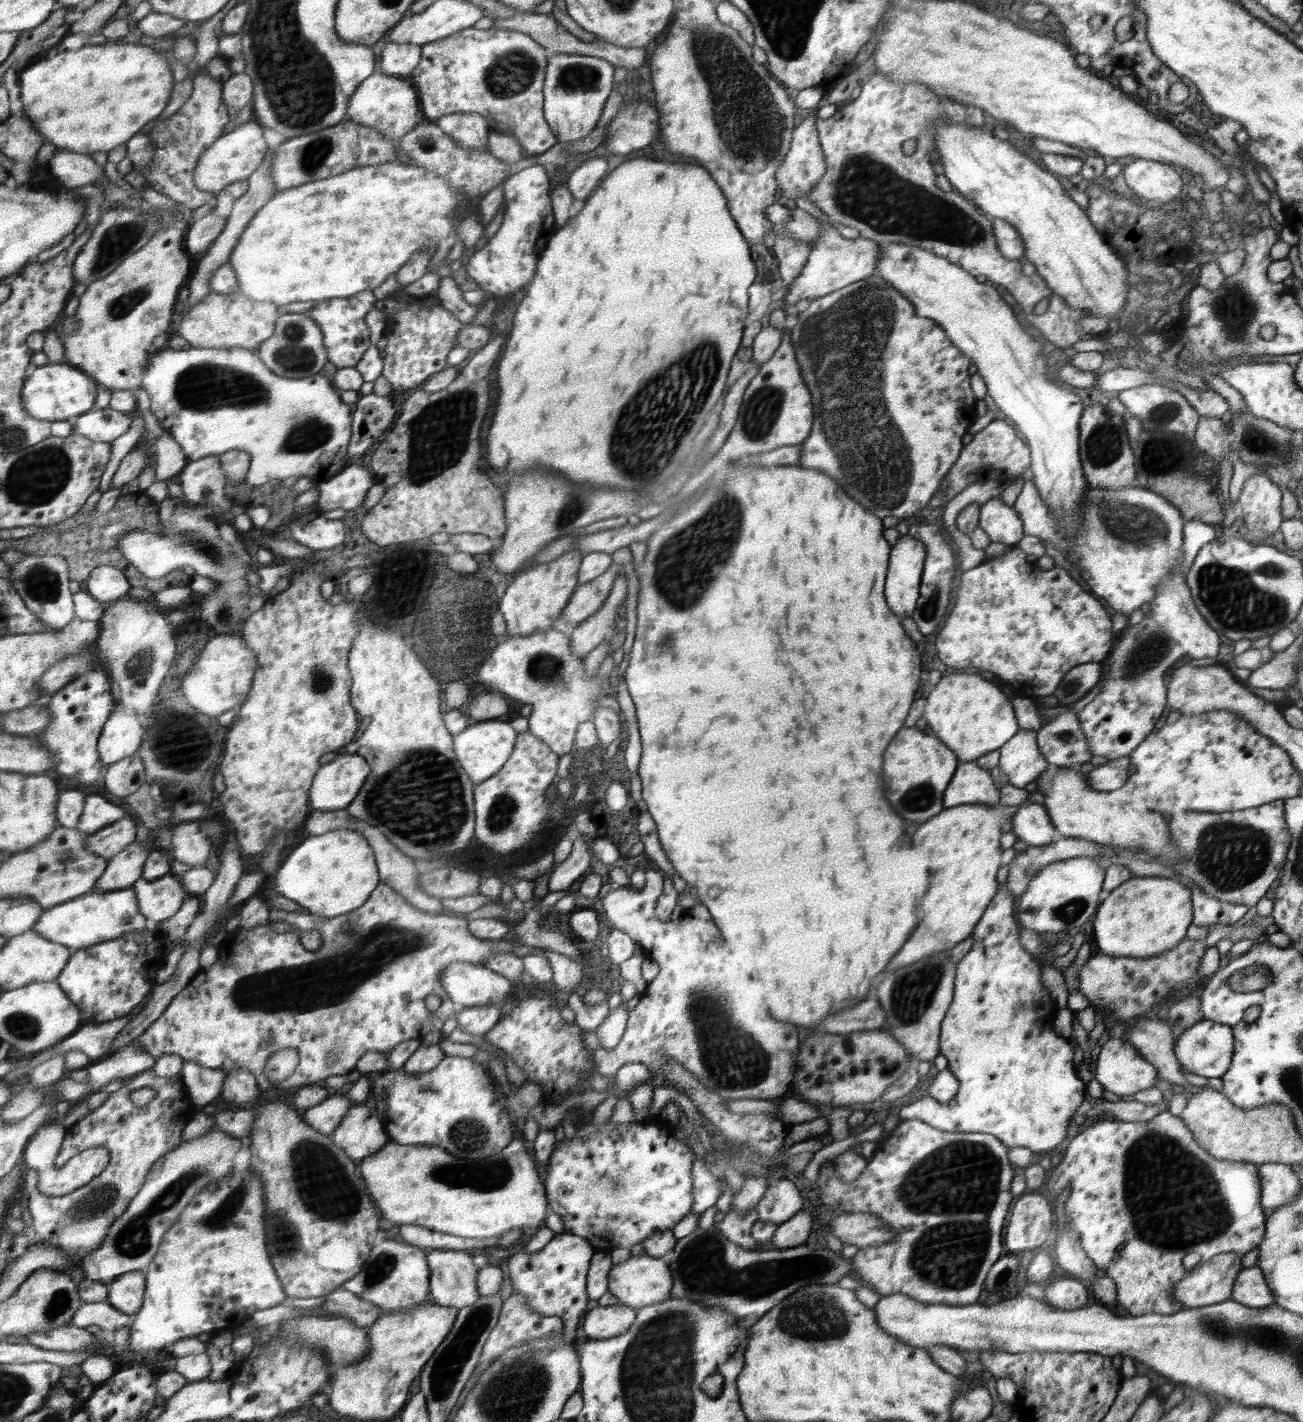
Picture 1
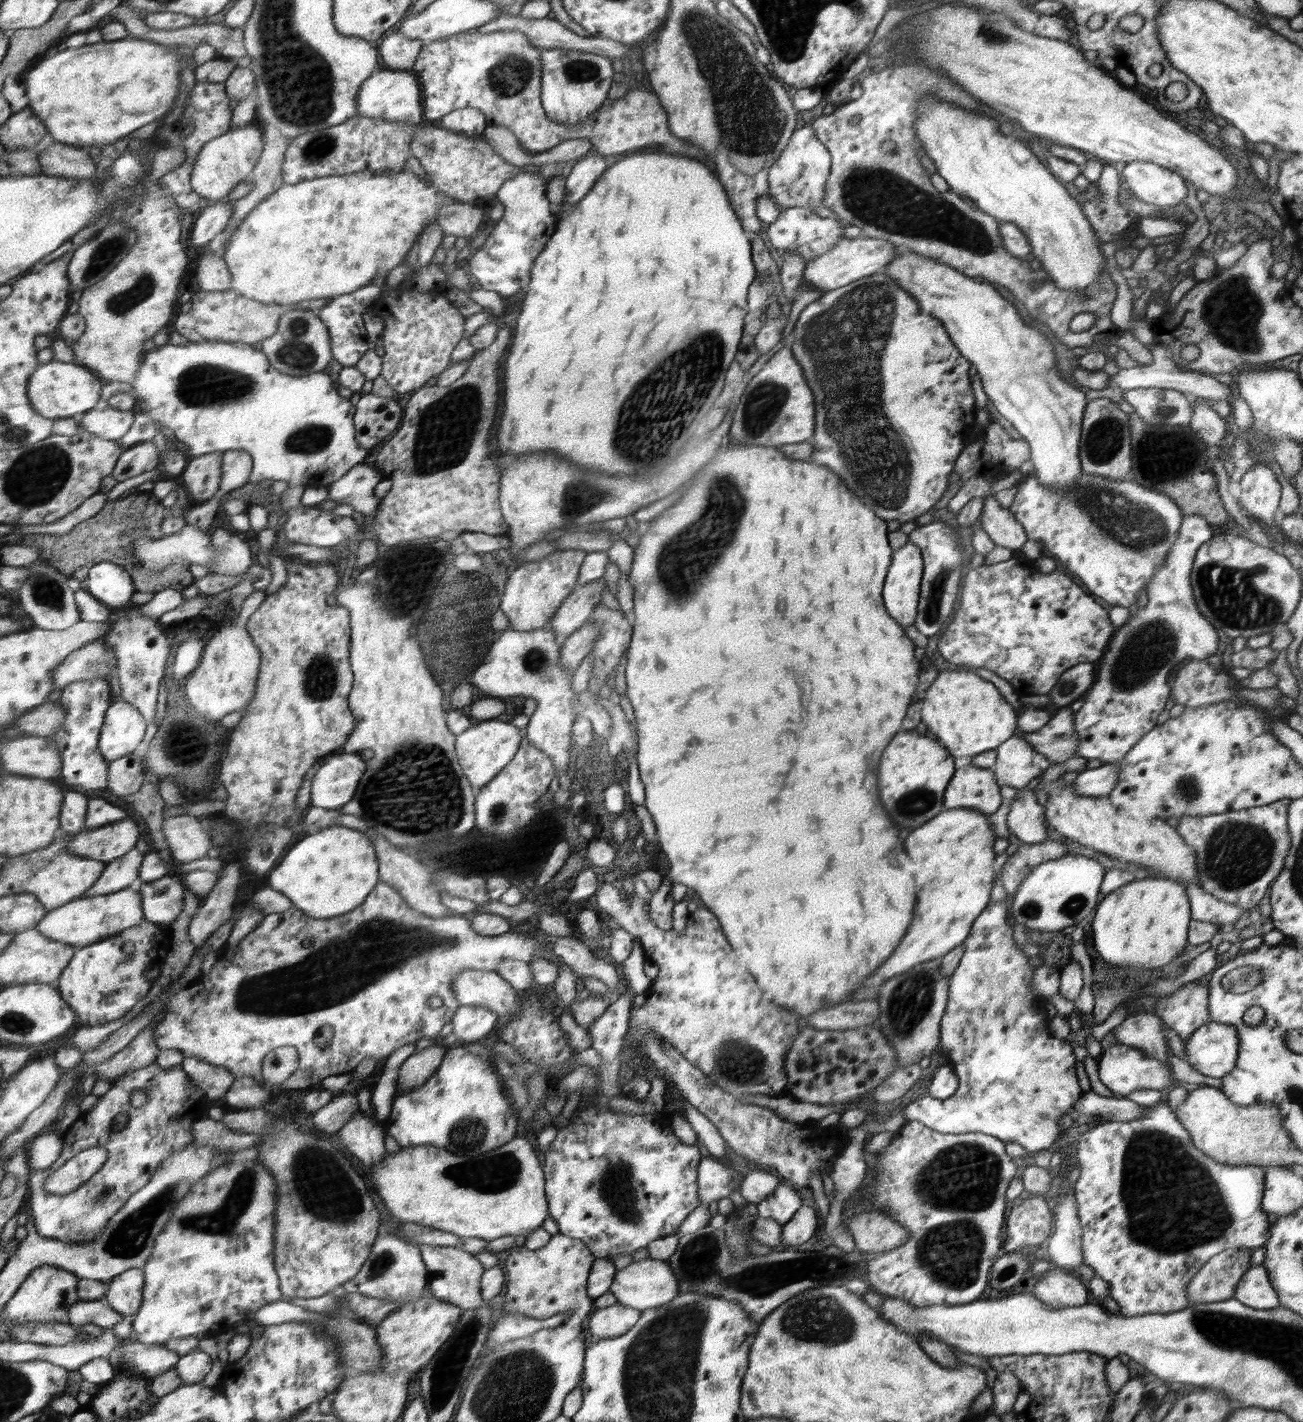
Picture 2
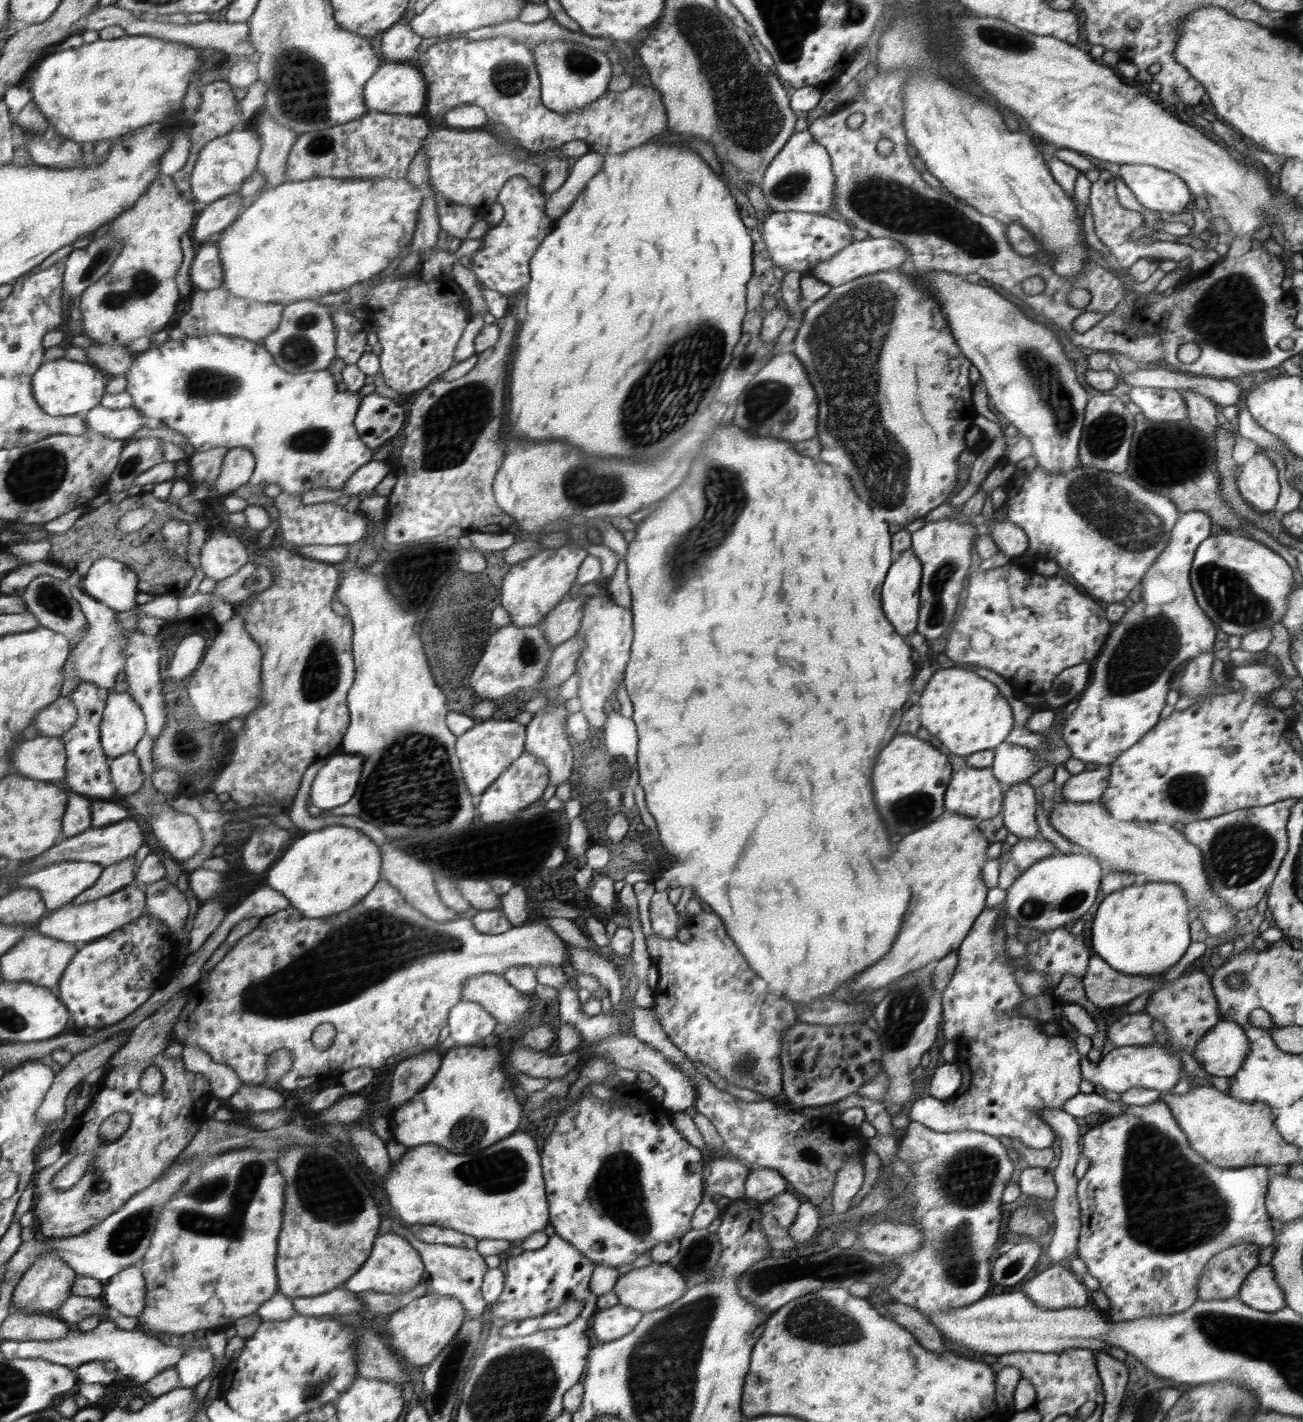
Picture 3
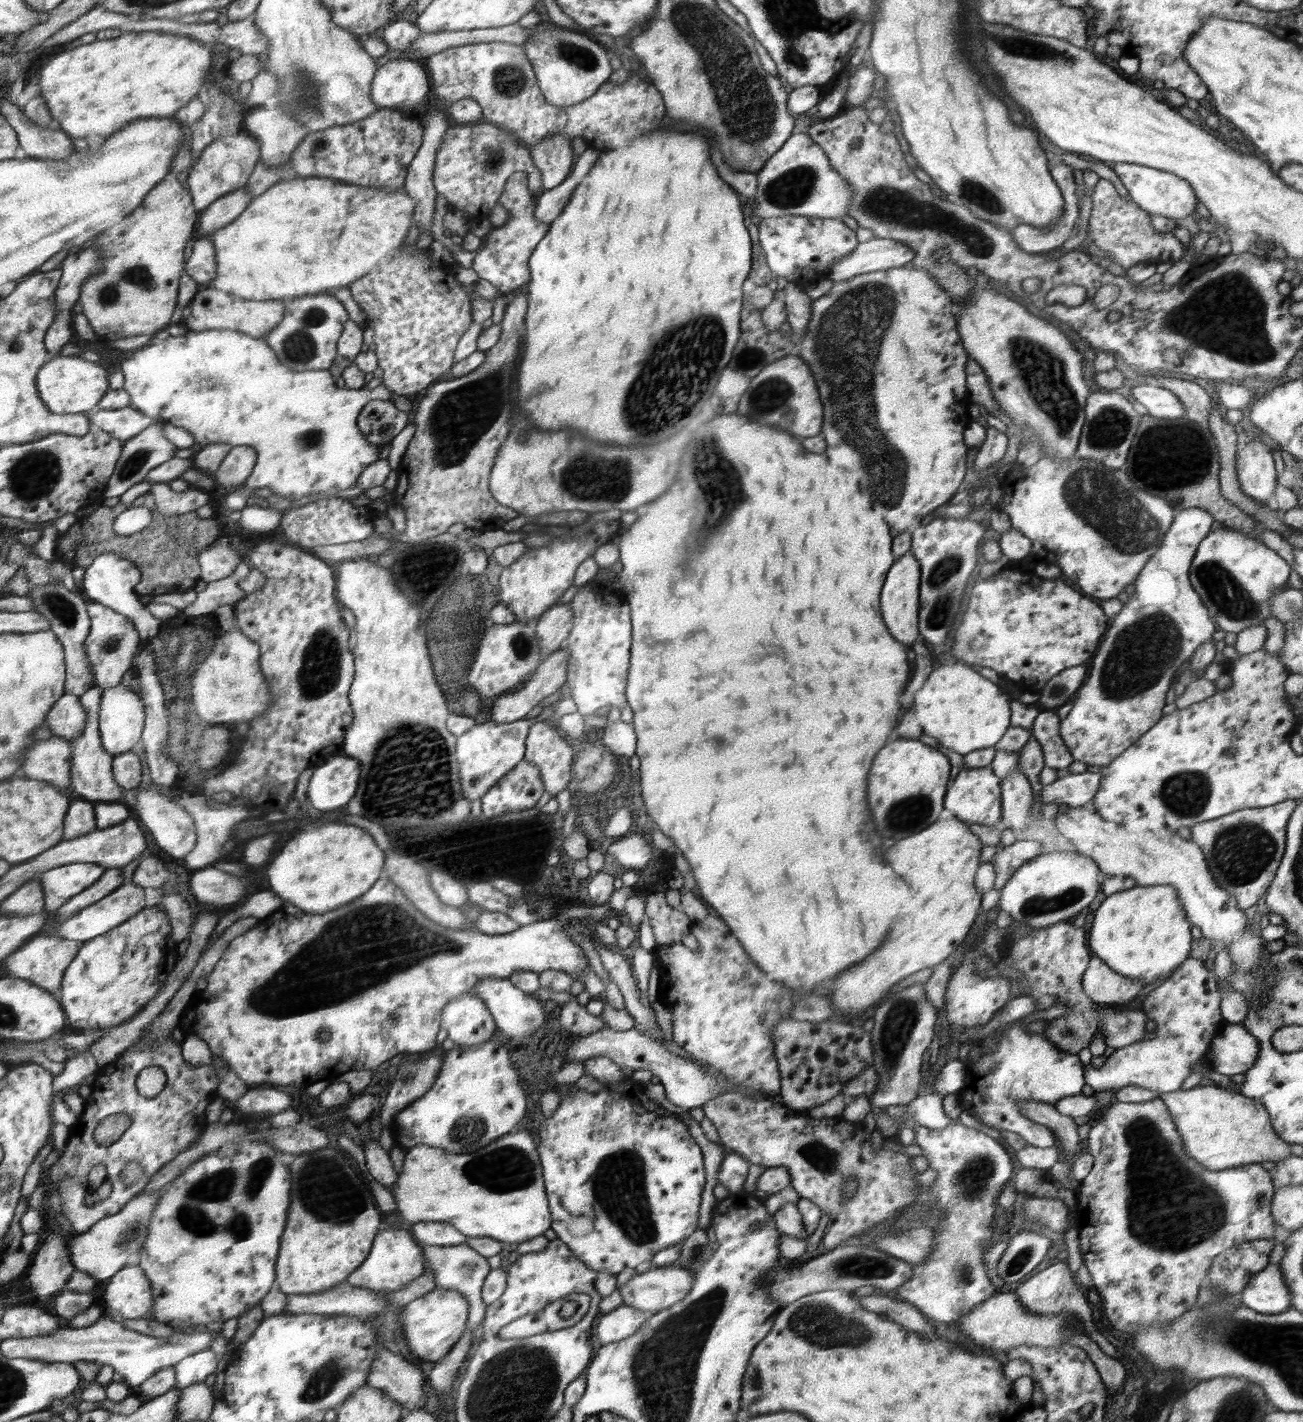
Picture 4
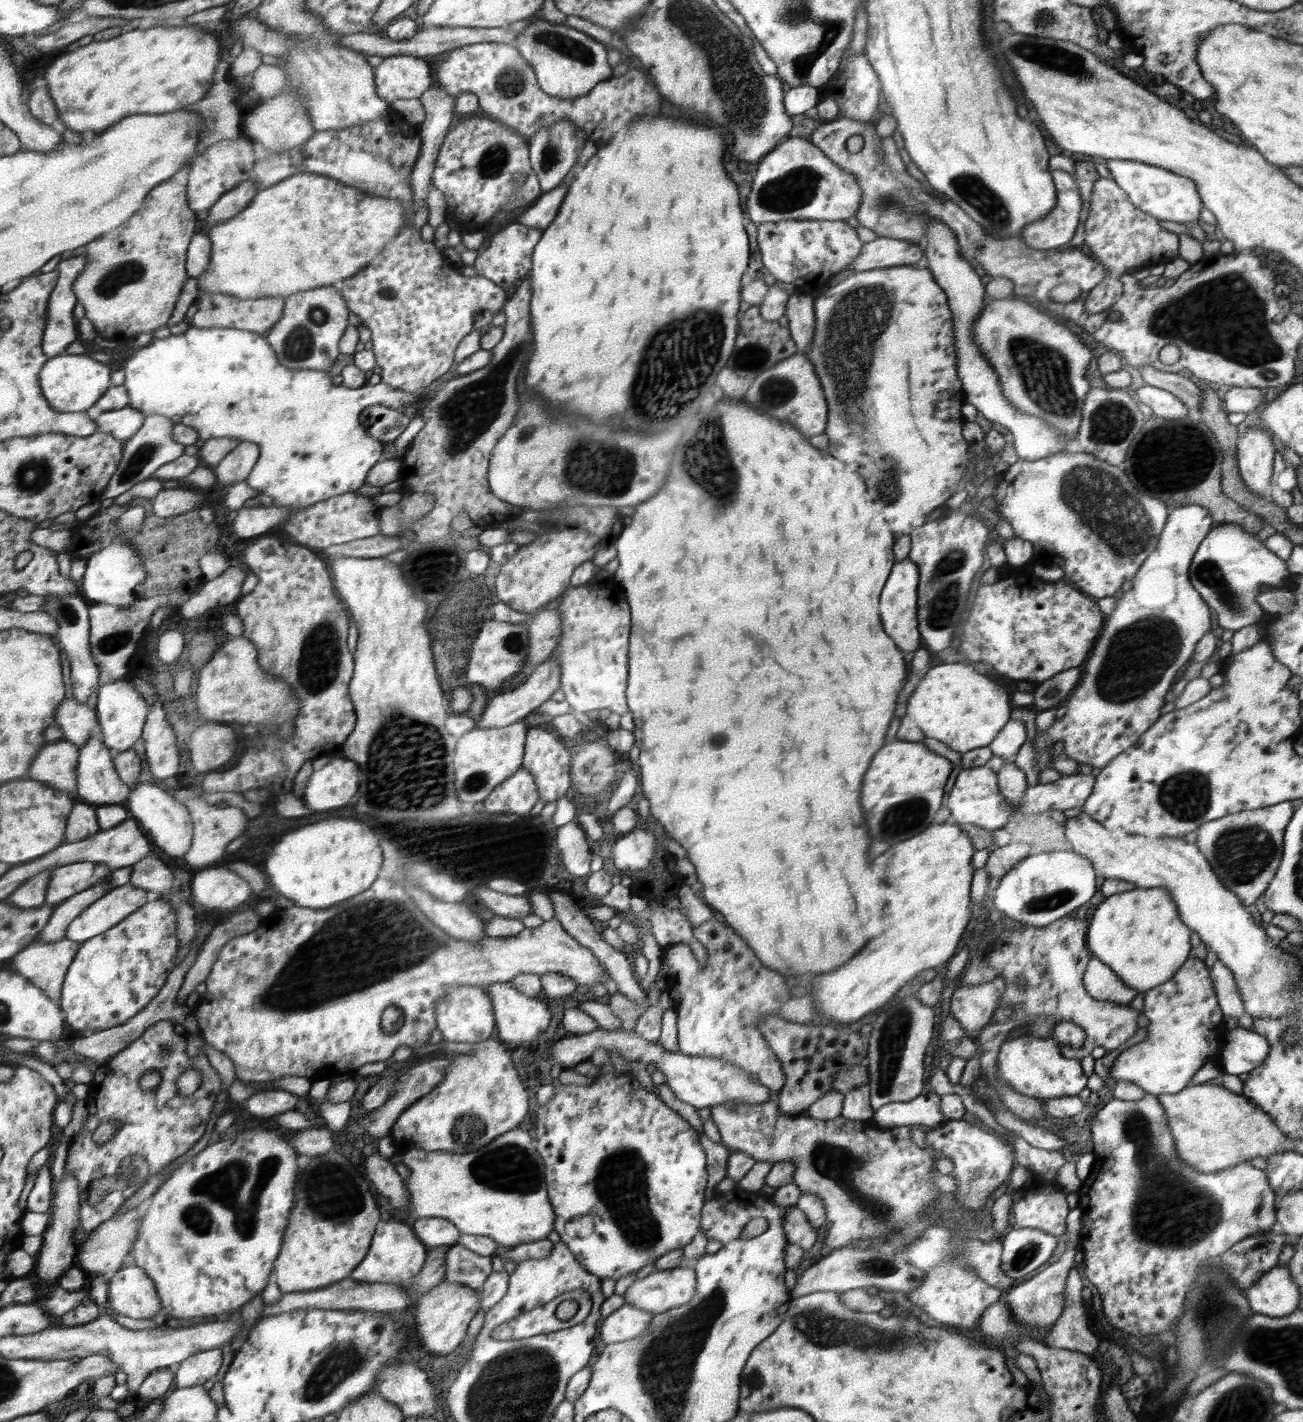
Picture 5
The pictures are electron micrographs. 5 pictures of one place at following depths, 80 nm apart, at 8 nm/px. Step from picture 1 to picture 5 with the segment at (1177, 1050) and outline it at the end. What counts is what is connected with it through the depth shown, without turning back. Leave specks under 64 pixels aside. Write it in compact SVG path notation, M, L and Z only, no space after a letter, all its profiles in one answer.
M1237 1027L1225 1035L1217 1063L1226 1075L1250 1073L1265 1061L1269 1042L1256 1031Z

